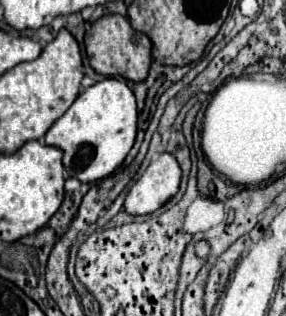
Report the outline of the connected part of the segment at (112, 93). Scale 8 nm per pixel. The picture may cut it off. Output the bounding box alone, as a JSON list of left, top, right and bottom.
[44,78,138,182]

